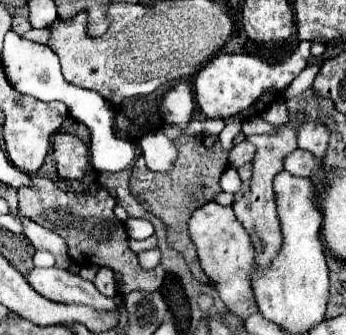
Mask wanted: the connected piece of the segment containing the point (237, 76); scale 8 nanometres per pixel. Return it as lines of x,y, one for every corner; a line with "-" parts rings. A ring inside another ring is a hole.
300,41
298,49
284,59
284,63
270,65
260,57
254,55
230,55
230,53
220,53
214,59
210,59
202,71
194,79
194,89
196,89
196,101
206,117
232,117
244,109
248,109
262,93
264,89
278,89
284,91
288,83
308,65
310,57
310,41

